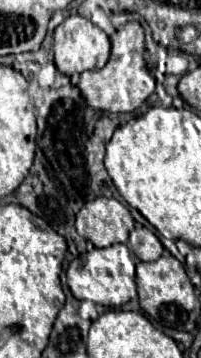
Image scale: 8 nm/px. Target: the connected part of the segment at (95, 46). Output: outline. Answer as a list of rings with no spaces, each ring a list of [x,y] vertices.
[[[69,16],[65,18],[53,34],[53,52],[55,52],[55,66],[61,74],[71,76],[75,72],[85,72],[85,70],[99,70],[105,66],[109,60],[109,36],[99,30],[95,24],[91,24],[83,16]]]

